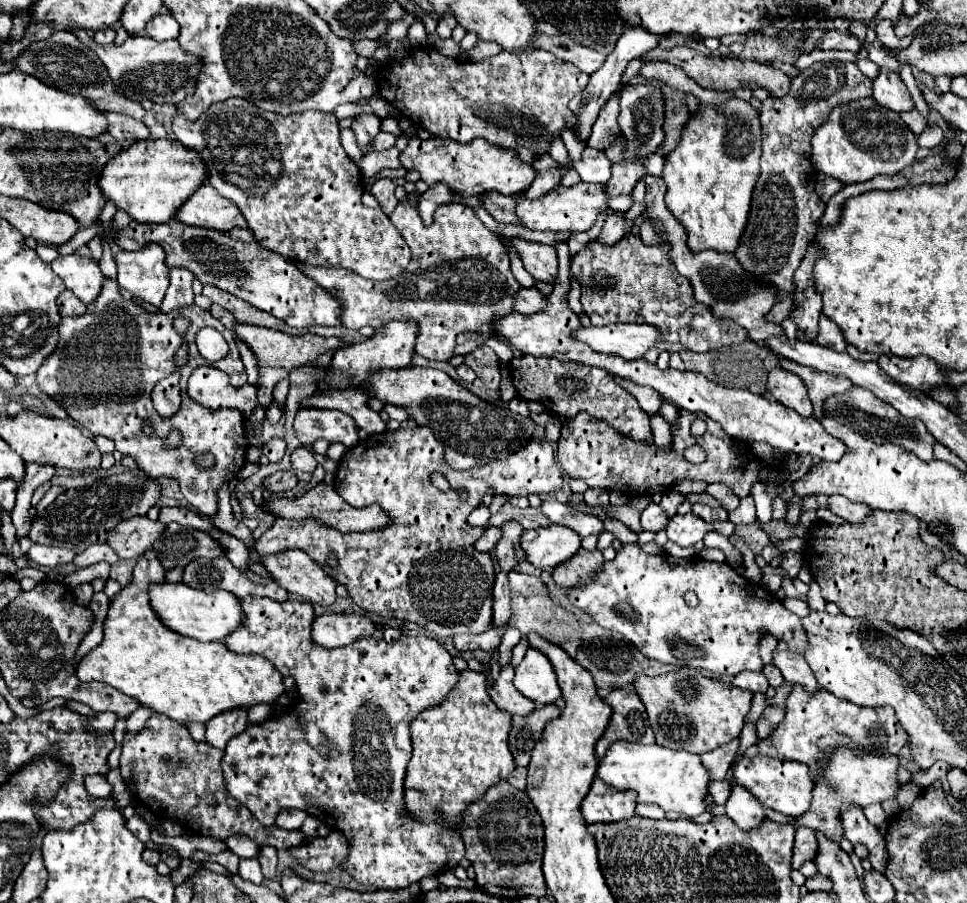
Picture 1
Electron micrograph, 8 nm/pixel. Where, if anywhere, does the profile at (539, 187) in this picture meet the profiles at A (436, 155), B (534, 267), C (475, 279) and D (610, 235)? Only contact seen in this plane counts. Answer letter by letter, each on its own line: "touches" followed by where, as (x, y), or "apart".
A: touches (529, 186)
B: apart
C: apart
D: apart

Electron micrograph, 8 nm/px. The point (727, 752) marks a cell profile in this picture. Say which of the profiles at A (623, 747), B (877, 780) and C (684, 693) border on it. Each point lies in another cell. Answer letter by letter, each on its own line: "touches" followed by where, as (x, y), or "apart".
A: touches (704, 767)
B: apart
C: touches (719, 746)

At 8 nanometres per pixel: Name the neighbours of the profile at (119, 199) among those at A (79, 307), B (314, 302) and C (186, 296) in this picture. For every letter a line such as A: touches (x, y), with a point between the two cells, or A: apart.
A: apart
B: touches (151, 222)
C: apart

